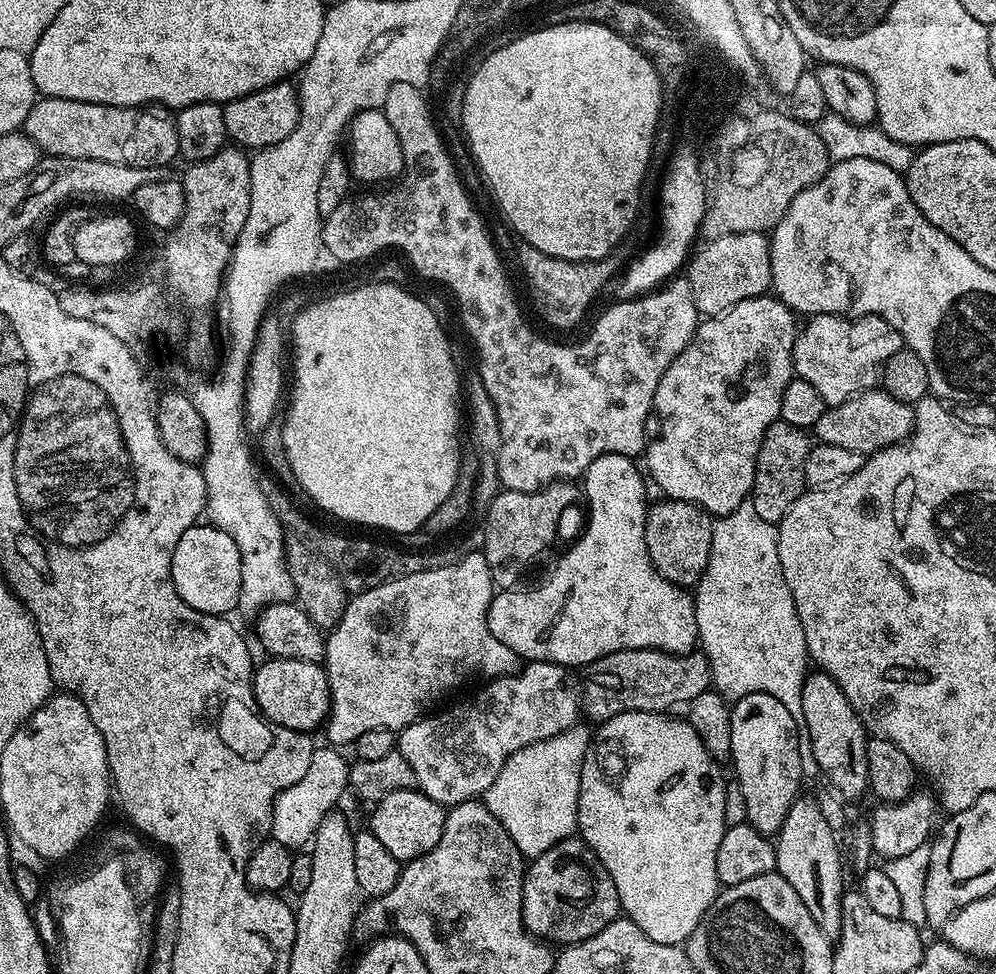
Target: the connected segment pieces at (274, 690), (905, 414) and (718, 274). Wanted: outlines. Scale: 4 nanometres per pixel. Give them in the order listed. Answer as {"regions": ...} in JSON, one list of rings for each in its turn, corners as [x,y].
{"regions":[[[[275,658],[265,659],[265,664],[255,669],[252,677],[252,692],[256,696],[256,707],[265,720],[280,724],[290,730],[311,733],[325,723],[328,711],[332,708],[332,694],[328,685],[328,673],[320,664],[314,662],[302,662],[301,660],[277,660]]],[[[873,390],[860,392],[851,396],[833,408],[825,407],[822,418],[814,429],[814,436],[819,443],[830,446],[842,446],[846,450],[854,450],[865,458],[873,452],[881,452],[890,444],[900,444],[912,435],[912,427],[916,424],[916,409],[906,402],[898,402],[889,392]]],[[[763,231],[726,234],[717,240],[707,241],[704,246],[700,253],[696,252],[691,257],[686,268],[701,317],[720,316],[738,306],[738,302],[765,295],[771,289],[772,250],[769,237]]]]}

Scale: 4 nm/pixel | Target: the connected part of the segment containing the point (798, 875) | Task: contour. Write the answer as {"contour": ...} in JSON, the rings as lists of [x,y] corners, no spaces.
{"contour":[[[798,798],[790,806],[786,822],[774,837],[776,871],[786,878],[786,882],[790,882],[790,886],[794,886],[794,890],[798,890],[798,898],[806,902],[806,910],[810,910],[814,922],[818,922],[818,930],[829,938],[836,938],[842,930],[842,902],[846,891],[840,848],[836,845],[838,836],[823,818],[817,801],[804,799]]]}

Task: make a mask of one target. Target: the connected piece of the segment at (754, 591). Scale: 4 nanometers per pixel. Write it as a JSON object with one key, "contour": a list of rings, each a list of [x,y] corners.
{"contour":[[[748,500],[738,510],[713,523],[711,554],[694,590],[697,592],[696,596],[694,594],[696,633],[701,651],[711,664],[715,691],[730,702],[752,693],[770,694],[782,702],[796,724],[802,726],[805,722],[802,717],[802,686],[808,673],[808,647],[793,595],[782,574],[777,530],[777,525],[759,517]]]}

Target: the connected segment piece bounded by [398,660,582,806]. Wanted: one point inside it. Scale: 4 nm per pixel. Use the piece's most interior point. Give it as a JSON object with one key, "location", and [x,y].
{"location":[456,755]}

